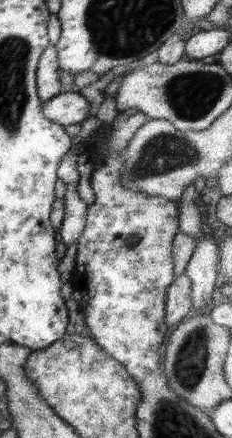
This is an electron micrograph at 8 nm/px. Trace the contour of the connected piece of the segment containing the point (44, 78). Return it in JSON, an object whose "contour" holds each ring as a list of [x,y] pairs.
{"contour":[[[49,45],[43,51],[36,67],[36,95],[41,103],[50,100],[61,91],[57,71],[59,67],[56,61],[56,49]]]}

